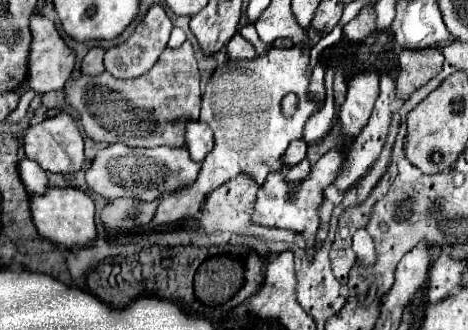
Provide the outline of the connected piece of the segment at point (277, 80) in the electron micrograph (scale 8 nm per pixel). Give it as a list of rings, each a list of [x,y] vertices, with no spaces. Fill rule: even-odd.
[[[309,28],[307,42],[303,46],[293,44],[291,48],[271,48],[265,56],[257,56],[239,64],[233,62],[227,72],[219,72],[217,68],[211,74],[201,98],[199,122],[213,130],[215,146],[201,162],[201,170],[195,182],[185,184],[181,190],[175,190],[161,198],[155,214],[157,224],[171,224],[175,220],[195,216],[207,194],[227,180],[235,178],[239,172],[247,172],[259,184],[263,184],[267,172],[281,170],[281,154],[291,140],[303,138],[303,128],[307,120],[315,116],[321,108],[319,100],[309,96],[309,84],[313,74],[309,66],[309,54],[321,38],[323,32]],[[289,92],[295,92],[299,98],[299,108],[293,118],[285,118],[281,114],[281,98]]]

